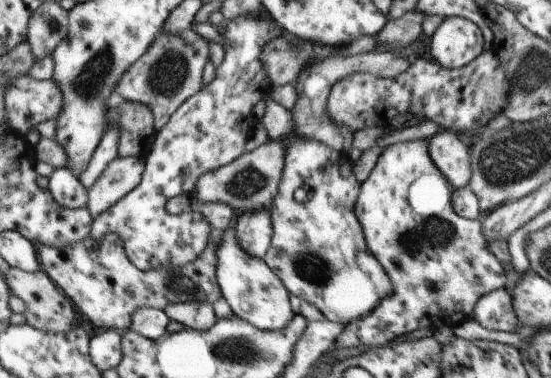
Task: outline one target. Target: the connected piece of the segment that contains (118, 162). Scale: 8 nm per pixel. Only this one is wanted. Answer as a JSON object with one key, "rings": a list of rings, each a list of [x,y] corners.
{"rings":[[[119,156],[105,167],[95,185],[88,189],[86,208],[93,220],[139,185],[145,162],[142,157]]]}

